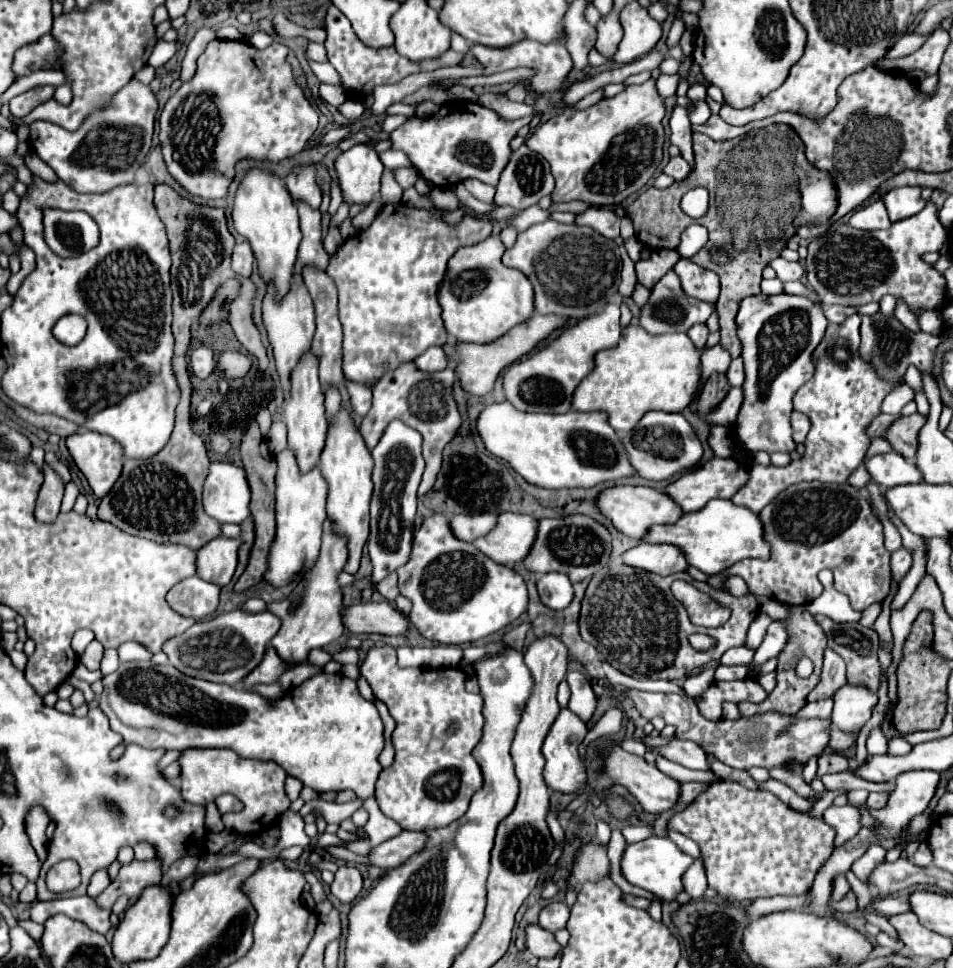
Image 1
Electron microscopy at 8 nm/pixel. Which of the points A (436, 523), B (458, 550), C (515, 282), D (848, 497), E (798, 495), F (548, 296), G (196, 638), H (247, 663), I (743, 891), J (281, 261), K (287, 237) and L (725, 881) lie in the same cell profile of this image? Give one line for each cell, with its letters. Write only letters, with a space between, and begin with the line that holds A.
A B
C
D E
F
G H
I L
J K

